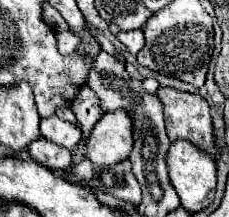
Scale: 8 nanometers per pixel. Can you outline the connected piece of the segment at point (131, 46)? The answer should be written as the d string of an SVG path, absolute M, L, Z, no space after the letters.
M136 29L136 31L120 31L116 37L126 45L126 49L132 55L136 55L144 45L144 33L140 29Z

